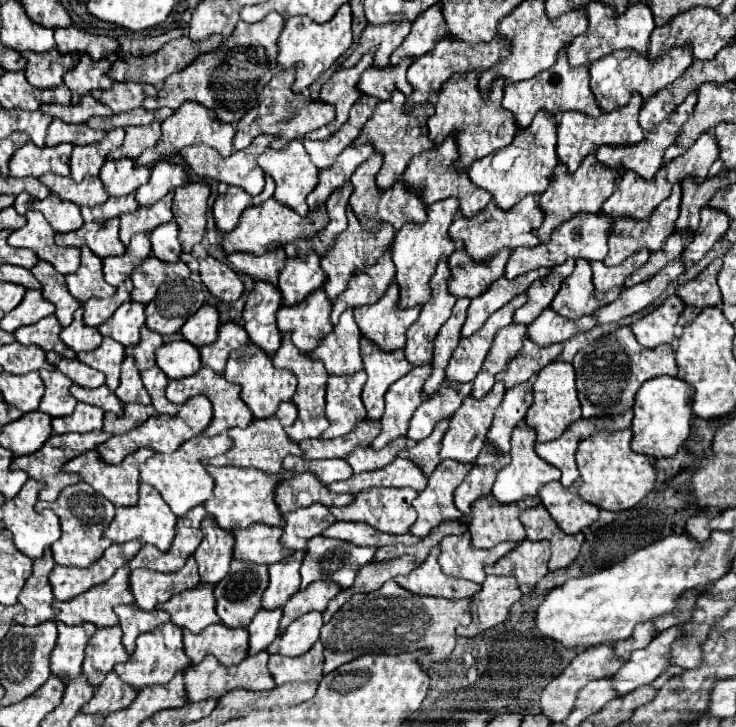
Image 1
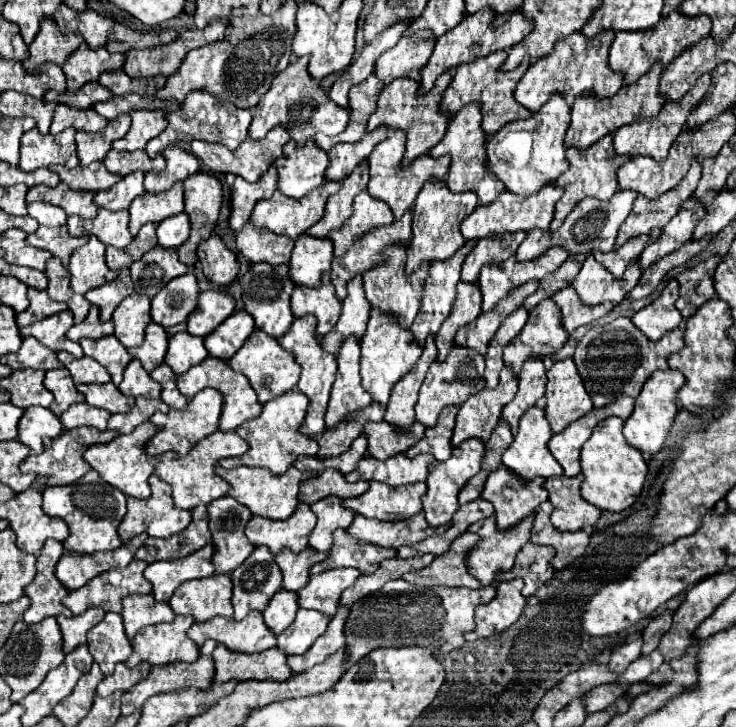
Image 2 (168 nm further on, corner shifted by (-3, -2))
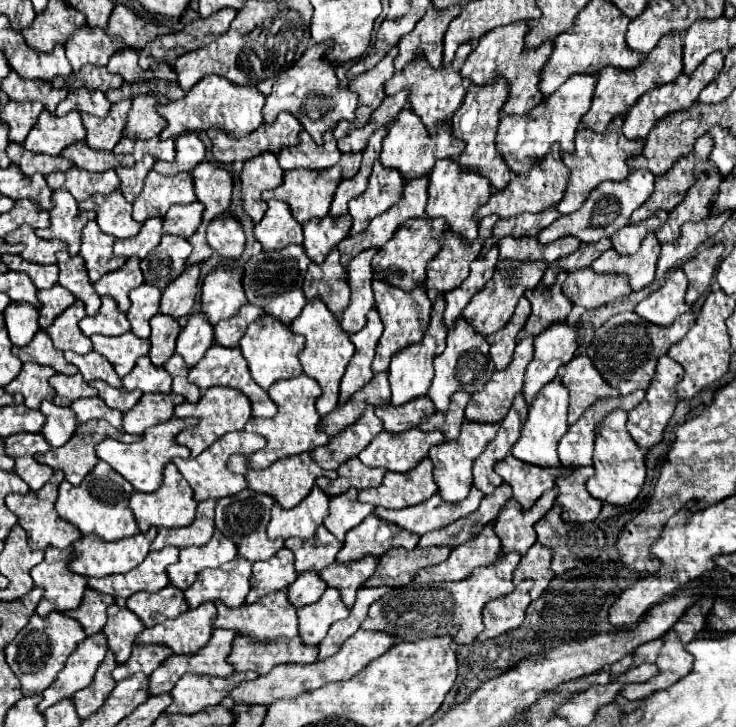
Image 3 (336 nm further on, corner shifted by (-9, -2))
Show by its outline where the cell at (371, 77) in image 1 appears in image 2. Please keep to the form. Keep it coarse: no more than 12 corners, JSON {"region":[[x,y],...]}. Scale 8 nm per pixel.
{"region":[[401,37],[375,63],[385,85],[409,77],[419,81],[435,39]]}

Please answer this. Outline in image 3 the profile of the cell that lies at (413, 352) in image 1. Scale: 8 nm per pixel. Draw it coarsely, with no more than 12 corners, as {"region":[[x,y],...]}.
{"region":[[499,215],[479,223],[465,243],[451,229],[427,263],[427,295],[435,301],[469,275]]}

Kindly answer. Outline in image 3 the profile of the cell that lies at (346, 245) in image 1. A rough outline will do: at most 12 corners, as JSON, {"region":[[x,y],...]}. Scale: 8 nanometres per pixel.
{"region":[[377,159],[363,195],[349,201],[353,227],[363,233],[369,221],[395,205],[403,177]]}

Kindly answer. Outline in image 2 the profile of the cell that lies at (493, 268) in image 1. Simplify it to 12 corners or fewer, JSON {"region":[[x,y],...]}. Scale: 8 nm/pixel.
{"region":[[527,233],[479,239],[463,263],[461,281],[513,257]]}

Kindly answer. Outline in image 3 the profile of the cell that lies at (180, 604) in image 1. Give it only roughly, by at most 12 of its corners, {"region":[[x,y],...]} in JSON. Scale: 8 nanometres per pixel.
{"region":[[243,557],[203,569],[185,591],[191,609],[205,601],[241,607],[251,565]]}

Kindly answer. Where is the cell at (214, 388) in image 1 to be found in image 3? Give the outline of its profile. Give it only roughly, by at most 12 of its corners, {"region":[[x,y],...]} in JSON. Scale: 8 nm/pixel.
{"region":[[215,343],[189,369],[199,389],[243,391],[253,417],[273,417],[277,405],[253,381],[239,347]]}

